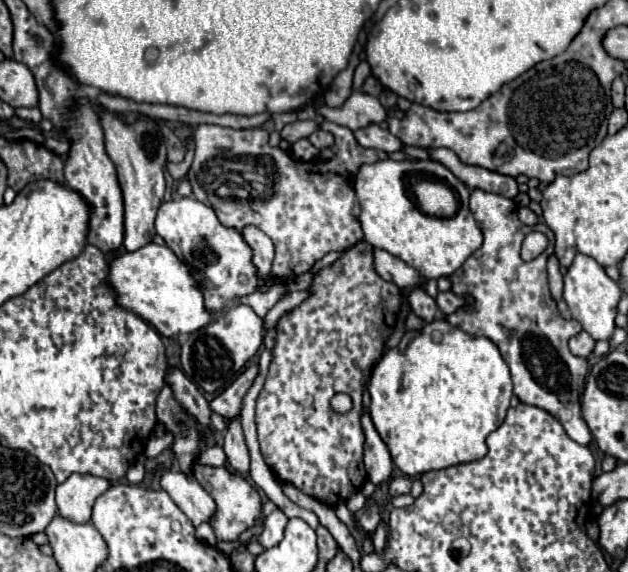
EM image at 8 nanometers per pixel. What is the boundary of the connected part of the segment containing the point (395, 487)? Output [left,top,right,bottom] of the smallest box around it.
[389,476,411,496]

